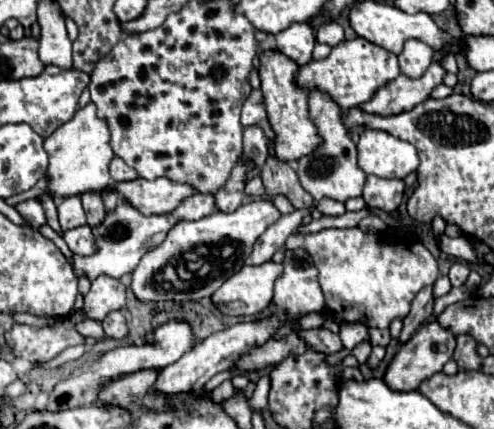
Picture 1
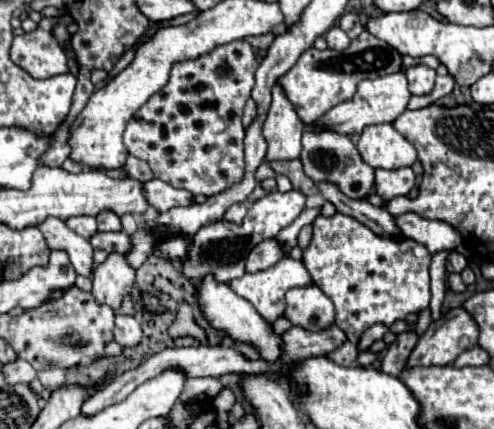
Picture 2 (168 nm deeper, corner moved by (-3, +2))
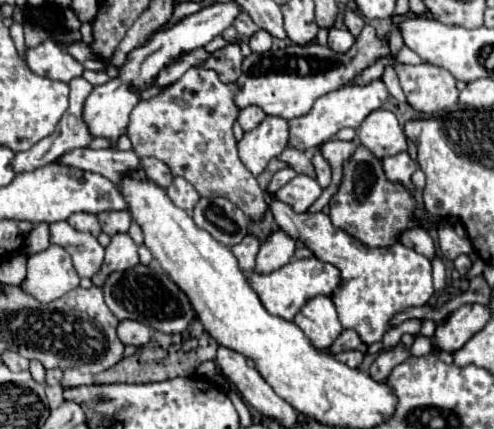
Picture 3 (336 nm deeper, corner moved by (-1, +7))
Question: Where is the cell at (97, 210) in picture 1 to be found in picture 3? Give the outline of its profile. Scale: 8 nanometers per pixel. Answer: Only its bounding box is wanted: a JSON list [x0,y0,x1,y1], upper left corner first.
[98,211,132,235]

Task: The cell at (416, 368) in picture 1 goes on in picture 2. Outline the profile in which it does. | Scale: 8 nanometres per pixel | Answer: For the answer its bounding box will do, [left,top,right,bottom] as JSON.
[406,308,478,368]

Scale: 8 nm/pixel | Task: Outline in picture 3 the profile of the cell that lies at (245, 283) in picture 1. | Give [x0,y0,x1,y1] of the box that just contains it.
[248,257,342,321]

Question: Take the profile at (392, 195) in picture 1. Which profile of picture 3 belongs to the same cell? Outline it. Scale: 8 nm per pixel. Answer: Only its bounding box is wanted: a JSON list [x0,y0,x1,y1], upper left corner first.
[382,153,416,191]

